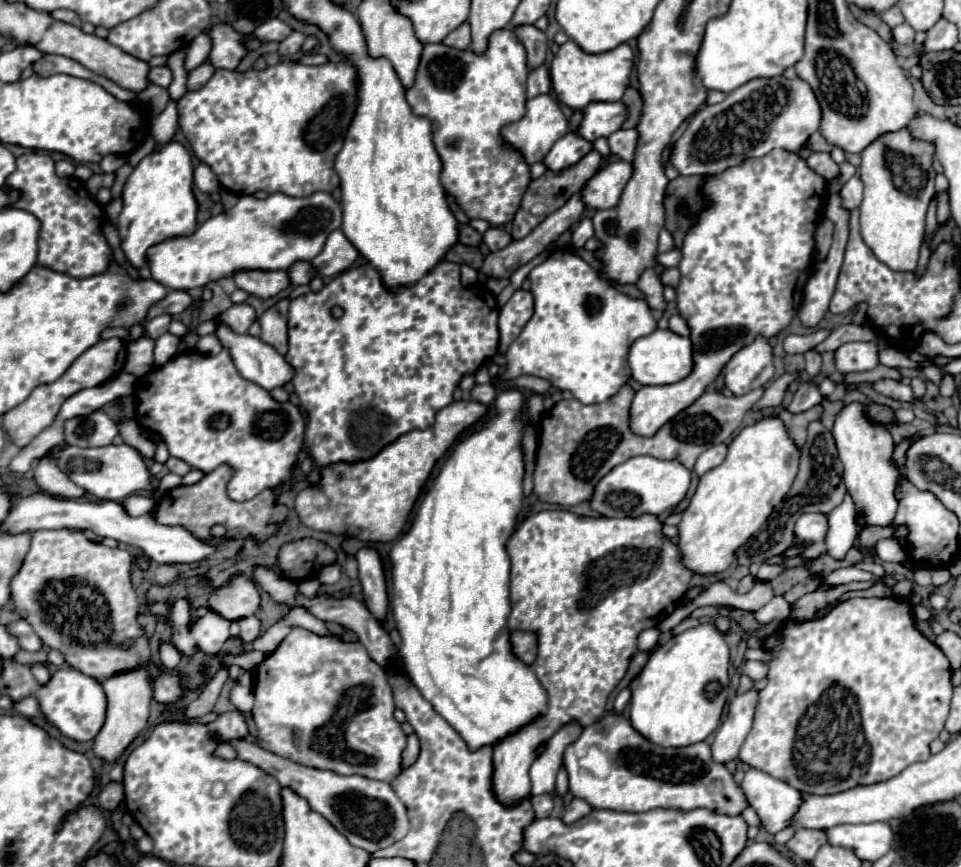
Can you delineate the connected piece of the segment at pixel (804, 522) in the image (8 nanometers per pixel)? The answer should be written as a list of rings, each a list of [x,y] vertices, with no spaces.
[[[802,514],[796,520],[796,538],[804,540],[808,544],[824,540],[828,530],[828,518],[824,514]]]

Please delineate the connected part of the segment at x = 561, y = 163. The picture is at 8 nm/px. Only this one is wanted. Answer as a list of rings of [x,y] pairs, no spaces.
[[[568,132],[564,138],[560,138],[554,144],[550,154],[544,158],[544,164],[550,170],[564,170],[564,168],[576,164],[578,160],[582,160],[590,150],[592,150],[592,142],[584,140],[582,136],[578,136],[574,132]]]

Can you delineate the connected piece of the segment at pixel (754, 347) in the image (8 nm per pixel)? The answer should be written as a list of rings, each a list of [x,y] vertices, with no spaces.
[[[756,336],[754,342],[740,348],[726,364],[726,388],[736,394],[748,394],[754,388],[762,388],[774,374],[772,346],[766,338]]]

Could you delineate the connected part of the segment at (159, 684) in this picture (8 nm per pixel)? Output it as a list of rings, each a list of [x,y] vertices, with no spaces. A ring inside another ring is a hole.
[[[162,674],[160,678],[152,680],[152,690],[154,698],[158,702],[176,702],[182,698],[182,686],[180,686],[180,676],[178,674]]]

